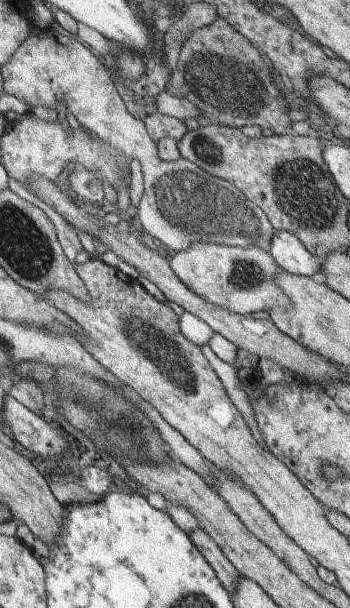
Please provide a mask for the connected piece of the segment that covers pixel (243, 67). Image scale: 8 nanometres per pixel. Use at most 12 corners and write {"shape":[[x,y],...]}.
{"shape":[[217,16],[183,42],[167,90],[200,127],[286,135],[262,54]]}

